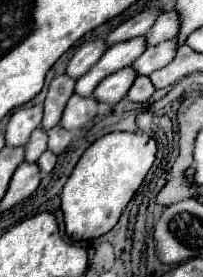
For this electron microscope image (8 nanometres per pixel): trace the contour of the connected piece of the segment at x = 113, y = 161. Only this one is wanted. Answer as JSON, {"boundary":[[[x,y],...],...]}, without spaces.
{"boundary":[[[111,132],[93,142],[73,168],[61,192],[65,232],[73,240],[95,240],[107,234],[123,214],[135,190],[145,180],[157,154],[157,144],[147,134]]]}

